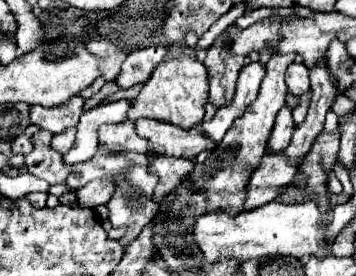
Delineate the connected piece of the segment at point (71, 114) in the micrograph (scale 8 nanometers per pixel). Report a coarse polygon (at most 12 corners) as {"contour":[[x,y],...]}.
{"contour":[[85,99],[61,107],[33,105],[35,125],[57,135],[79,123]]}

